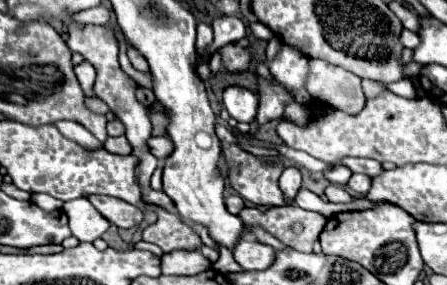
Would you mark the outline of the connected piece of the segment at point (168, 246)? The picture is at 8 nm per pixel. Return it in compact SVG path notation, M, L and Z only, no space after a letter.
M152 206L158 214L158 222L144 230L144 240L158 244L164 253L173 250L198 250L202 246L200 236L184 224L176 214L170 214L158 206Z

